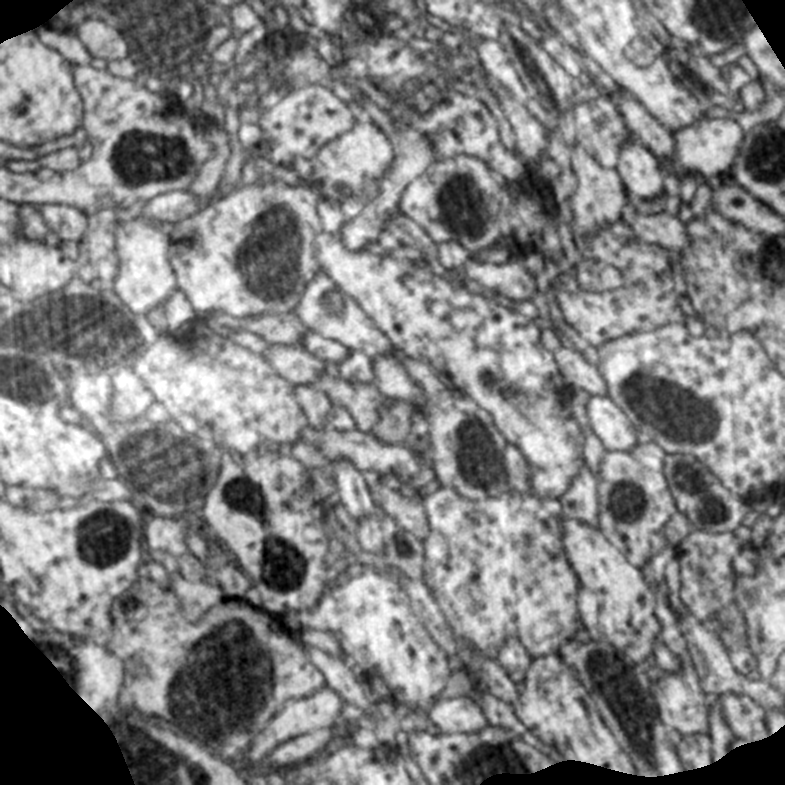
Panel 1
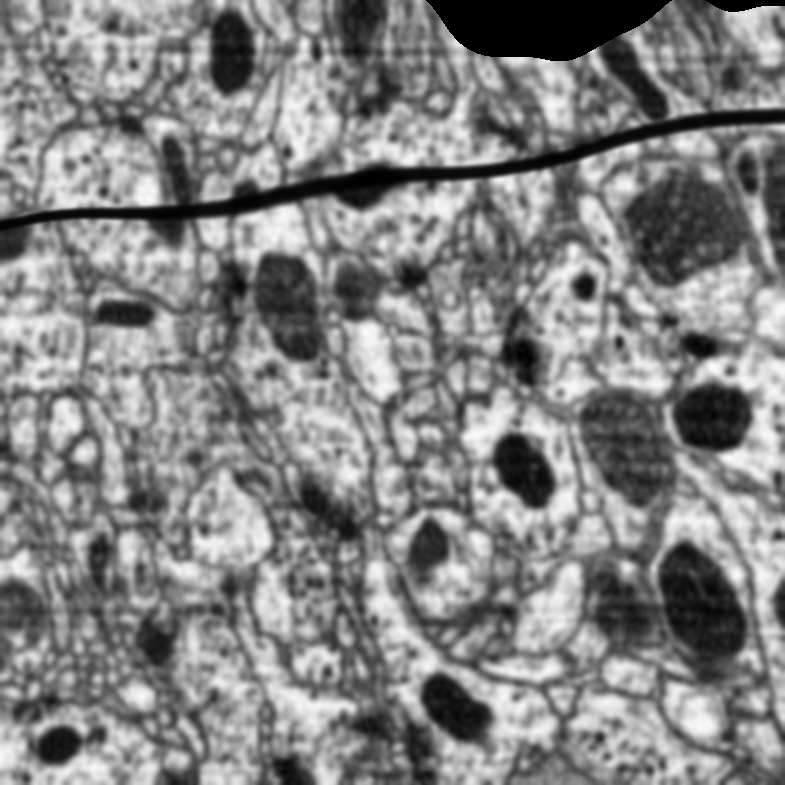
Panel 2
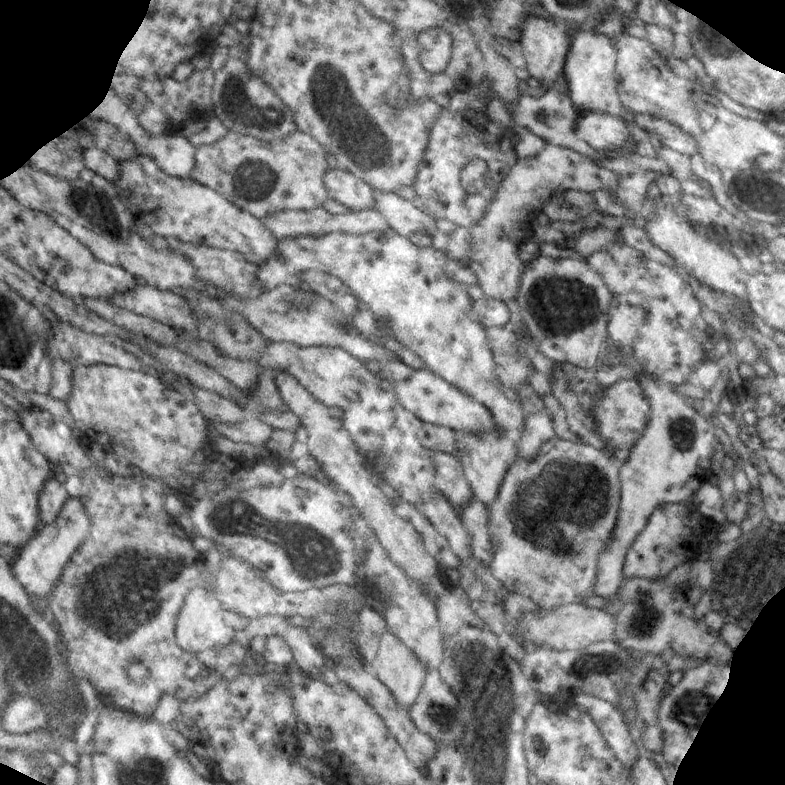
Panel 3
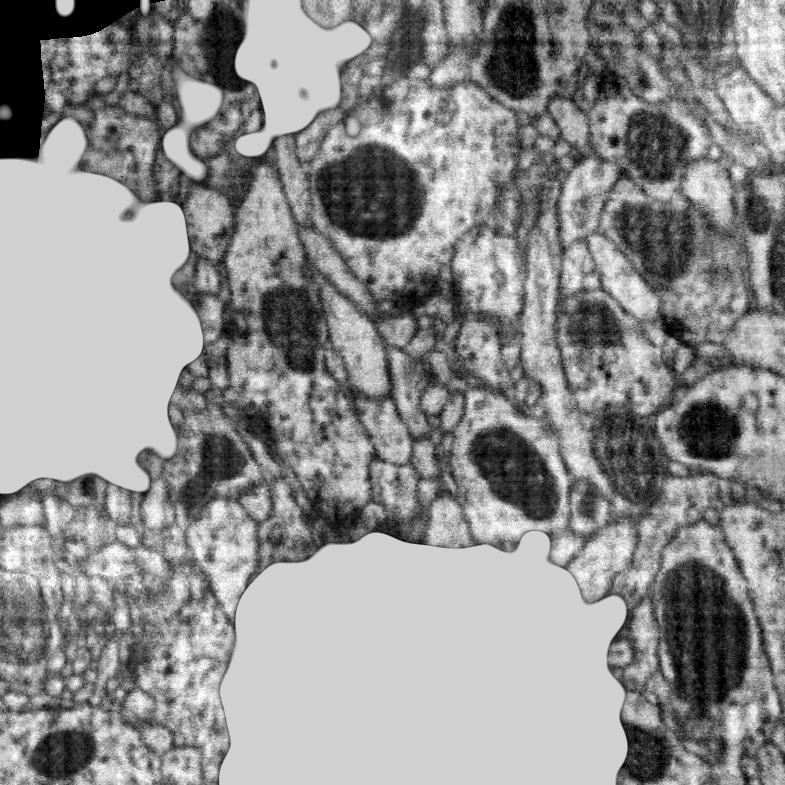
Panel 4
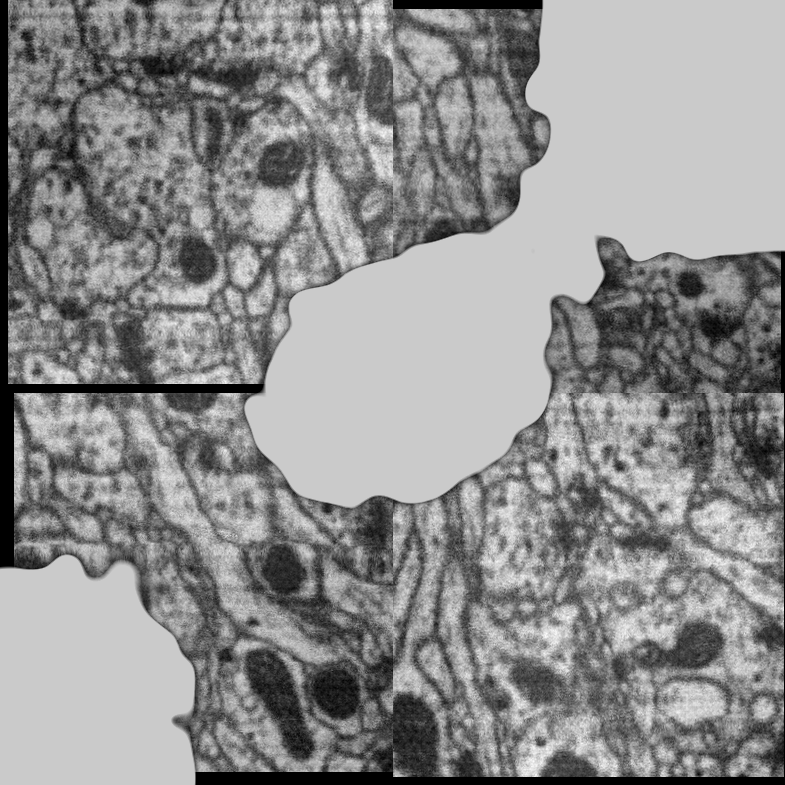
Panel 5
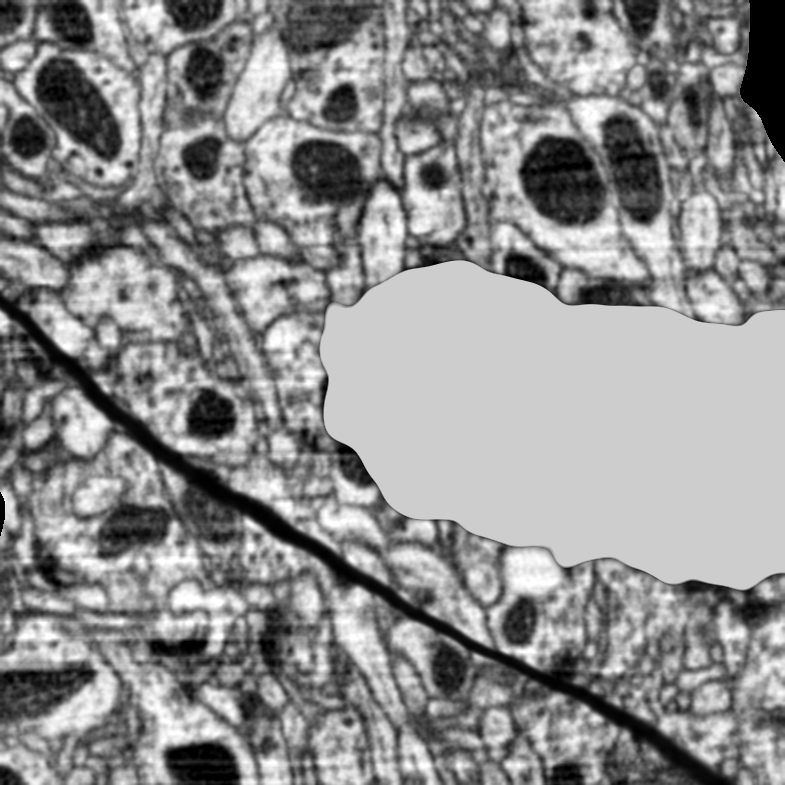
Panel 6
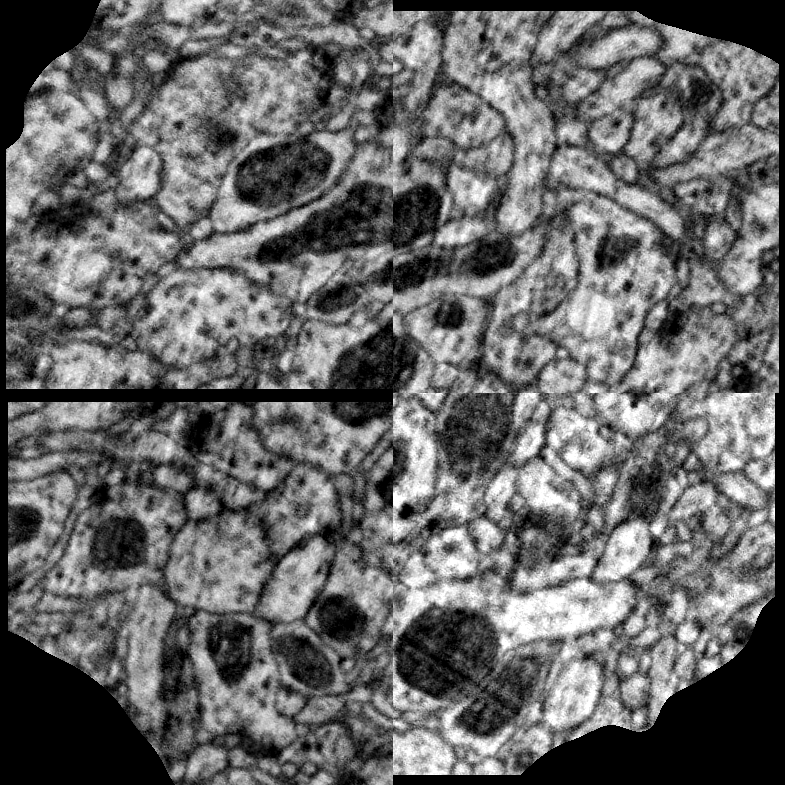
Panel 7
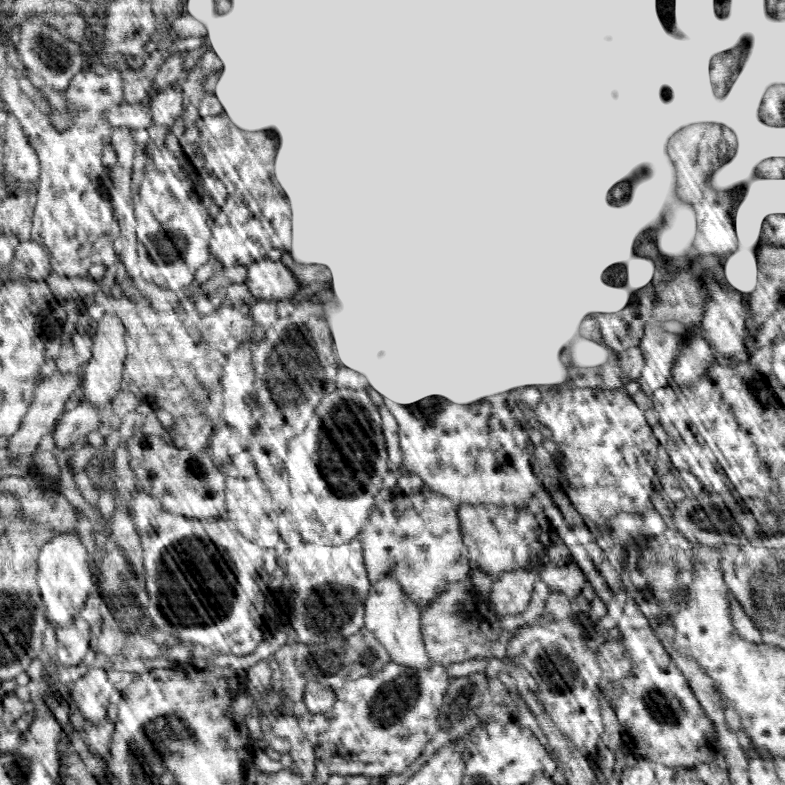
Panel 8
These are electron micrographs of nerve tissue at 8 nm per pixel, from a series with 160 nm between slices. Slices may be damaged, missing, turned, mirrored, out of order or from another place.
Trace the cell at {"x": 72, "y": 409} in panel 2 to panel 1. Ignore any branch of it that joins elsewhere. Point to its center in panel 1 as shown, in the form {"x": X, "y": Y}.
{"x": 640, "y": 172}

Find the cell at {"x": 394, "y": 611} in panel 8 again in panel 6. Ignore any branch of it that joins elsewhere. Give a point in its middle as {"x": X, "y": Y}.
{"x": 382, "y": 234}

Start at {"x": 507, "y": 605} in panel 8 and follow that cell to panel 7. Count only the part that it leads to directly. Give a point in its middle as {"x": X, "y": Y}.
{"x": 201, "y": 504}

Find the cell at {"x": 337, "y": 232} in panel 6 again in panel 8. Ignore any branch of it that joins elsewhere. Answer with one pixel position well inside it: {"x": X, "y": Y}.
{"x": 460, "y": 625}

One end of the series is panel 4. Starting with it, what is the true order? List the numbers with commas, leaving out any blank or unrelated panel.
4, 2, 1, 3, 5, 6, 7, 8

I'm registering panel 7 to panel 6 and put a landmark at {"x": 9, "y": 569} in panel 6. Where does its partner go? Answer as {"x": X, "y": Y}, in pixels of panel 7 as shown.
{"x": 125, "y": 51}

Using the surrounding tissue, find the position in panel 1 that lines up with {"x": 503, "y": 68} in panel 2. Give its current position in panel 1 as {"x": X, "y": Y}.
{"x": 479, "y": 738}

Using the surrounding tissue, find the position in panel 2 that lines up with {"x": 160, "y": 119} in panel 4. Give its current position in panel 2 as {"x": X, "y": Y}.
{"x": 162, "y": 133}

